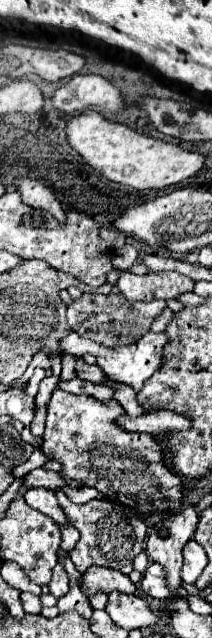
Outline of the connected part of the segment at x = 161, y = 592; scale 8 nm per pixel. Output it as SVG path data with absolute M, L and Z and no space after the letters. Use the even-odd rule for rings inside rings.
M151 563L145 573L143 573L143 579L141 579L141 589L145 595L153 597L153 599L165 599L169 595L169 589L165 585L165 577L163 577L163 571L161 571L161 565L157 563Z

